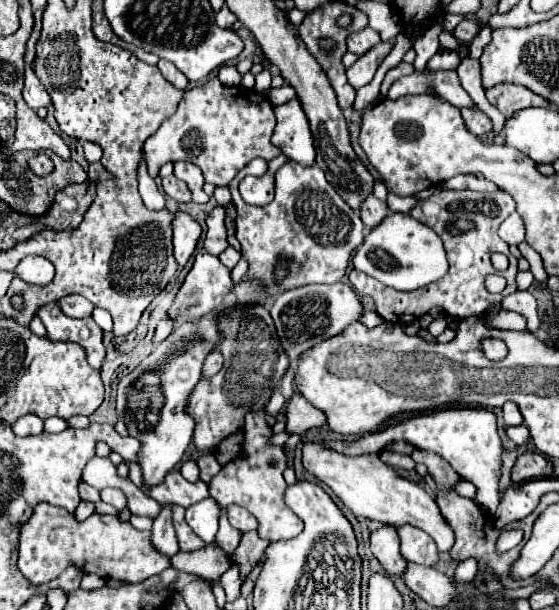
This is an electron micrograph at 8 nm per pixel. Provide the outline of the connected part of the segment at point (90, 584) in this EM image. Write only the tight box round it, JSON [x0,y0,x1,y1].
[82,575,106,591]

